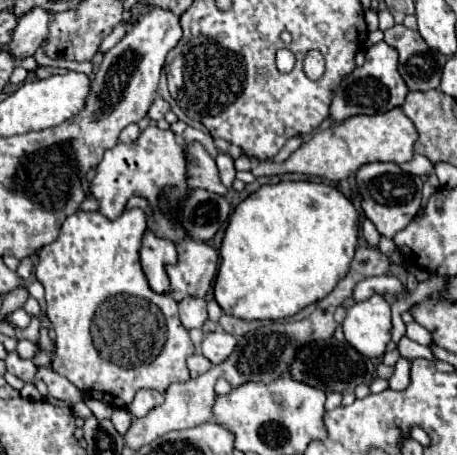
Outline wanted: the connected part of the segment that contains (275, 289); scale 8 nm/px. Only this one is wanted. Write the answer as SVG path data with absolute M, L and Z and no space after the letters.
M283 181L283 183L277 183L277 185L263 185L259 191L255 191L253 195L249 195L245 201L241 201L237 205L237 209L233 211L231 215L231 221L225 229L225 235L223 235L223 243L221 243L221 265L219 265L219 273L217 273L217 279L215 279L215 287L213 287L213 297L215 301L219 303L219 307L227 313L227 315L233 315L237 319L245 319L245 321L253 321L253 319L283 319L283 317L293 317L295 313L299 313L303 307L311 305L311 303L317 303L319 299L327 297L335 285L347 275L349 271L349 265L351 265L351 259L353 259L353 253L355 253L355 247L357 247L357 233L359 233L359 227L357 227L357 221L359 221L359 213L357 209L353 207L353 203L341 193L337 191L335 187L329 187L325 183L311 183L311 181Z

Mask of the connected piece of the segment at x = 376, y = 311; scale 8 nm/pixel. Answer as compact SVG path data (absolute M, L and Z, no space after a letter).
M373 295L349 307L341 327L355 351L369 359L381 357L391 341L391 307L381 295Z

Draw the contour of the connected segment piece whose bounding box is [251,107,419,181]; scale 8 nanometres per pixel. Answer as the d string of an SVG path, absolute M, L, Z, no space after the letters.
M391 109L387 113L379 113L379 115L357 115L357 117L349 117L347 121L339 123L339 125L331 125L325 131L319 131L313 135L313 139L309 143L305 143L303 147L299 147L287 161L283 163L255 163L251 173L255 177L263 177L263 175L279 175L279 173L303 173L303 175L317 175L329 181L341 181L347 179L351 175L357 173L357 169L365 163L373 163L373 161L391 161L397 165L403 165L407 161L413 159L415 151L413 145L417 141L417 129L413 125L413 121L399 109Z

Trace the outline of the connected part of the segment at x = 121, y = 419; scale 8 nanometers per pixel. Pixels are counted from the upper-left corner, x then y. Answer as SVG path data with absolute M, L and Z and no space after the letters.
M115 409L113 417L111 417L111 423L113 423L115 431L119 435L123 435L129 429L129 425L131 425L131 413L127 409Z

